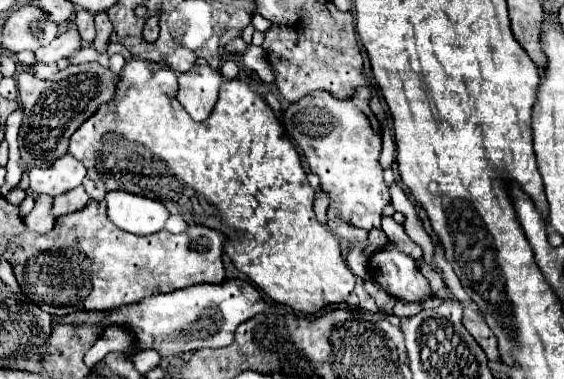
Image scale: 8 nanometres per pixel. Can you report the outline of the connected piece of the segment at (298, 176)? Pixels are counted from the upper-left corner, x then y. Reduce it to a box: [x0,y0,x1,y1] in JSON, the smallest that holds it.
[69,60,355,314]

